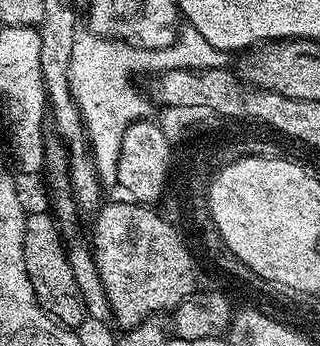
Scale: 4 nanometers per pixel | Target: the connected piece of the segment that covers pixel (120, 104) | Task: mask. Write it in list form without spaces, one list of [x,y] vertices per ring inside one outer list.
[[[188,27],[182,28],[179,36],[162,49],[140,49],[126,41],[111,41],[88,31],[78,32],[75,47],[71,47],[69,86],[81,118],[85,121],[87,148],[102,186],[117,185],[119,147],[127,127],[131,127],[133,121],[150,116],[144,95],[137,93],[133,86],[133,76],[136,73],[160,75],[172,69],[220,69],[226,64],[225,61],[226,54],[211,47],[211,43],[207,43],[199,31]]]

